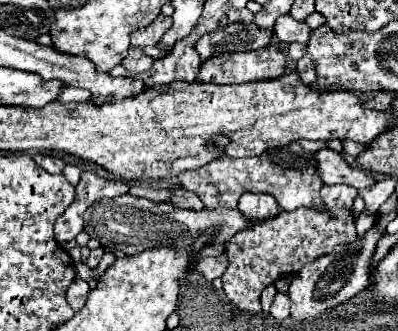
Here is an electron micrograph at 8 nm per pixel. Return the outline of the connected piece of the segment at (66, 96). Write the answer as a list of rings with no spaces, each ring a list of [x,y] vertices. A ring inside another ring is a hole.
[[[65,86],[65,90],[59,92],[59,102],[81,102],[81,100],[89,100],[89,92],[87,90],[77,90],[77,88],[69,88]]]

